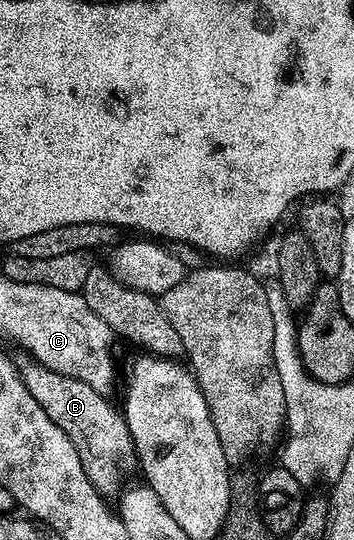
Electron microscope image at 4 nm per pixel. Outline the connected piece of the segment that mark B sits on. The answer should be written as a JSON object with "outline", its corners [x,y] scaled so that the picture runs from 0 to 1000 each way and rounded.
{"outline":[[[90,661],[56,667],[59,704],[76,713],[88,735],[110,743],[121,765],[201,809],[201,824],[212,824],[212,839],[223,839],[223,854],[234,854],[234,872],[274,909],[299,907],[297,894],[319,894],[342,876],[342,848],[367,841],[376,811],[353,785],[350,767],[308,748],[299,733],[268,728],[257,713],[223,706],[212,698],[189,698],[124,680]]]}

